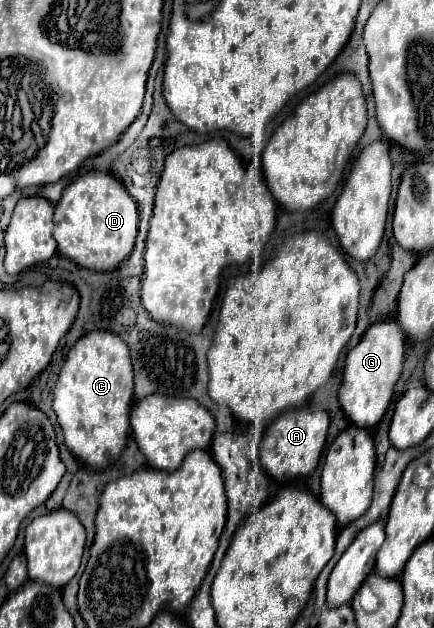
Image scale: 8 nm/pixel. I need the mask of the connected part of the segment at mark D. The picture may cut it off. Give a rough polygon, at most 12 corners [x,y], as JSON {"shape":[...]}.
{"shape":[[106,172],[54,210],[58,252],[94,272],[134,250],[138,208]]}

